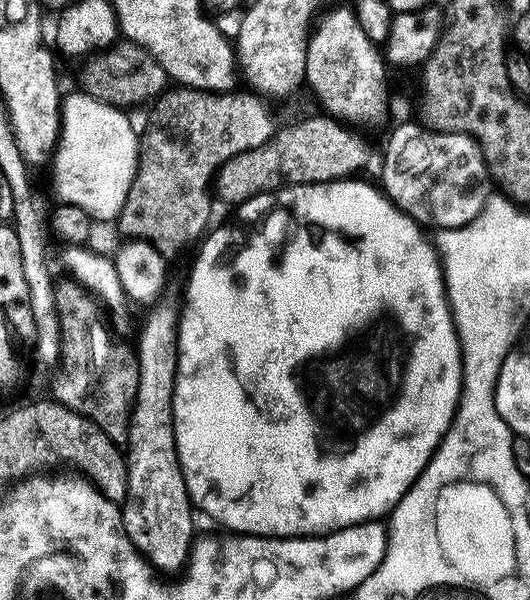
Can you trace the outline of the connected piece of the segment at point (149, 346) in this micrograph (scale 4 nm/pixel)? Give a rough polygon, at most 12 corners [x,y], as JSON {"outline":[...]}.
{"outline":[[152,309],[128,427],[128,537],[179,570],[194,506],[172,418],[178,313]]}

